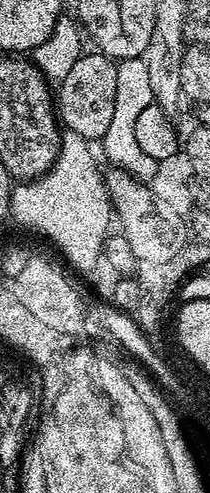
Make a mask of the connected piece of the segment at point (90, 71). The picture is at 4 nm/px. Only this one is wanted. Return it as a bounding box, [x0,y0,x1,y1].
[57,50,117,142]

